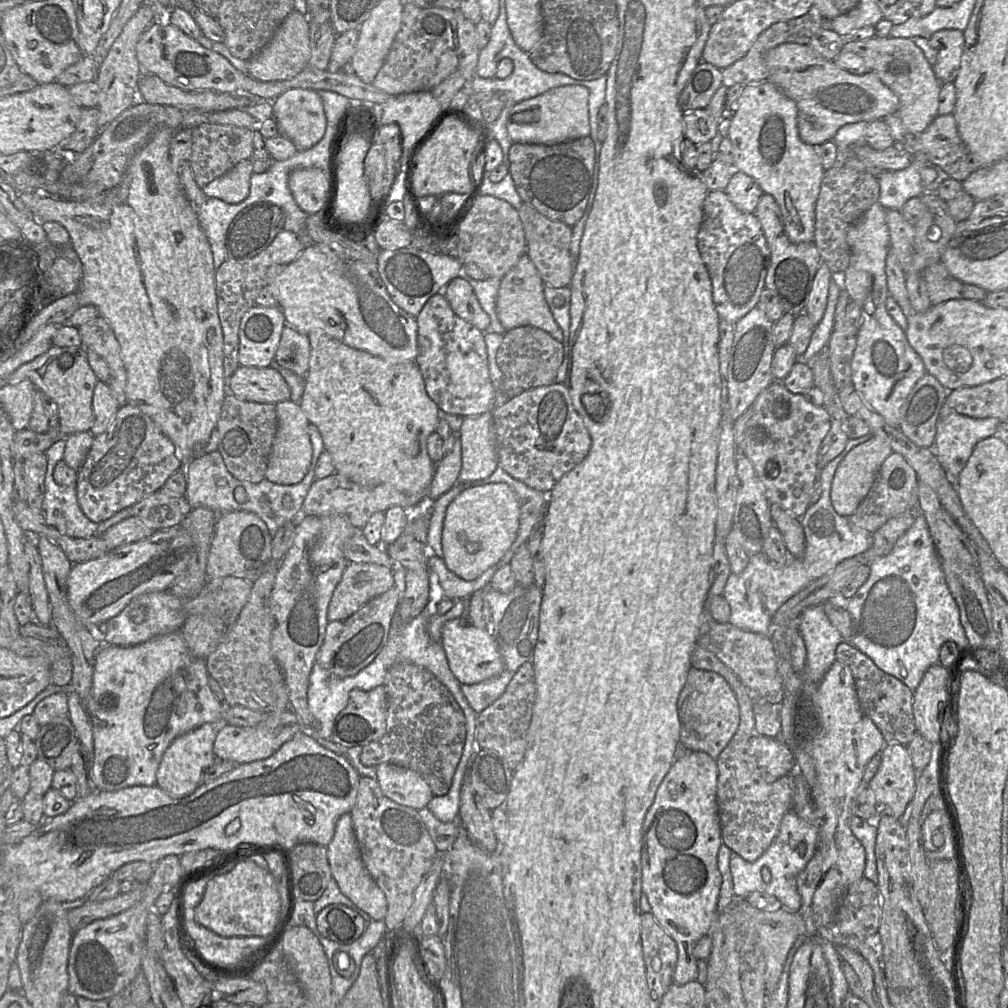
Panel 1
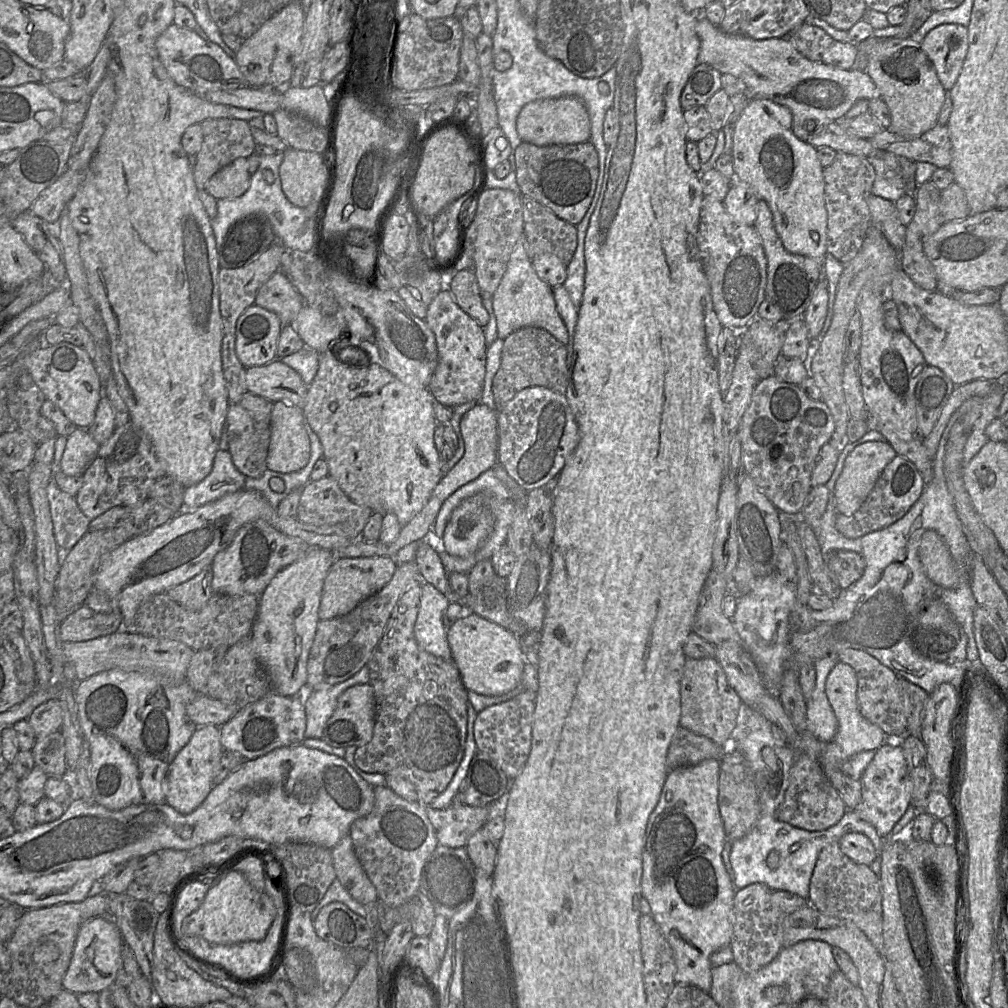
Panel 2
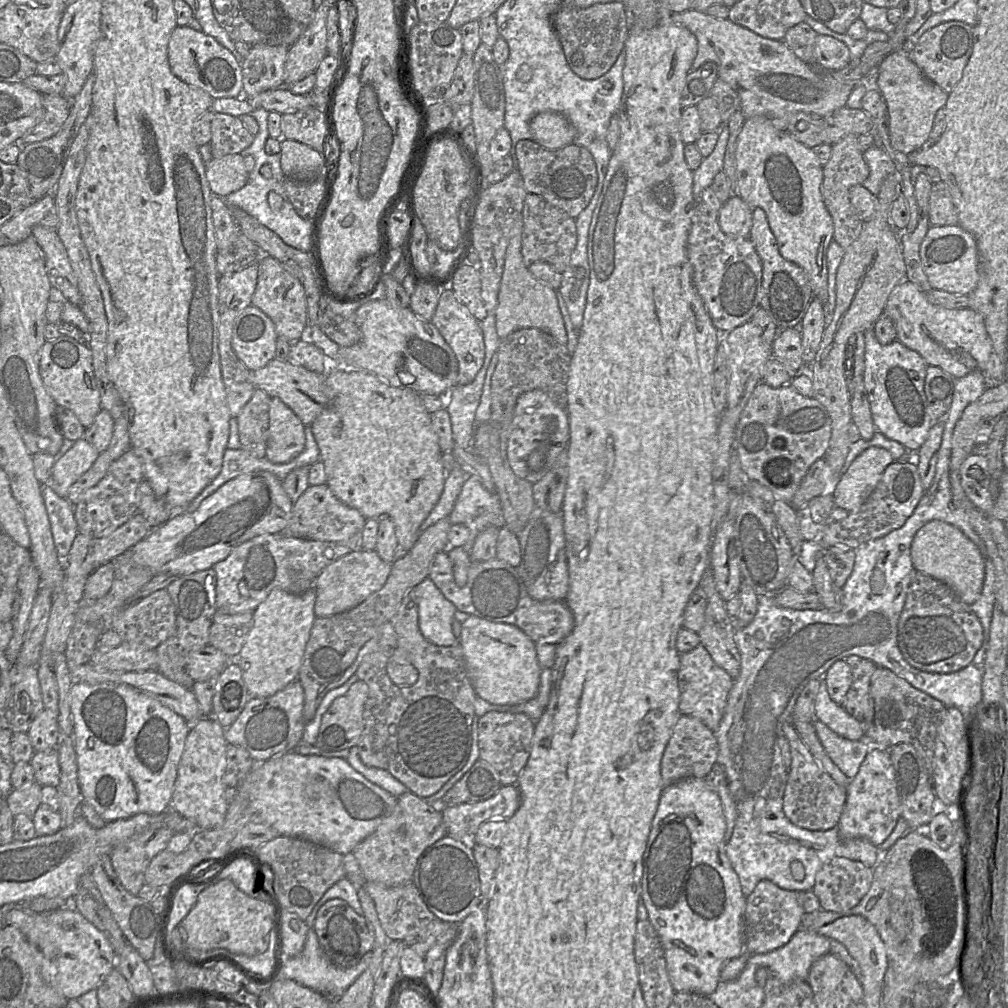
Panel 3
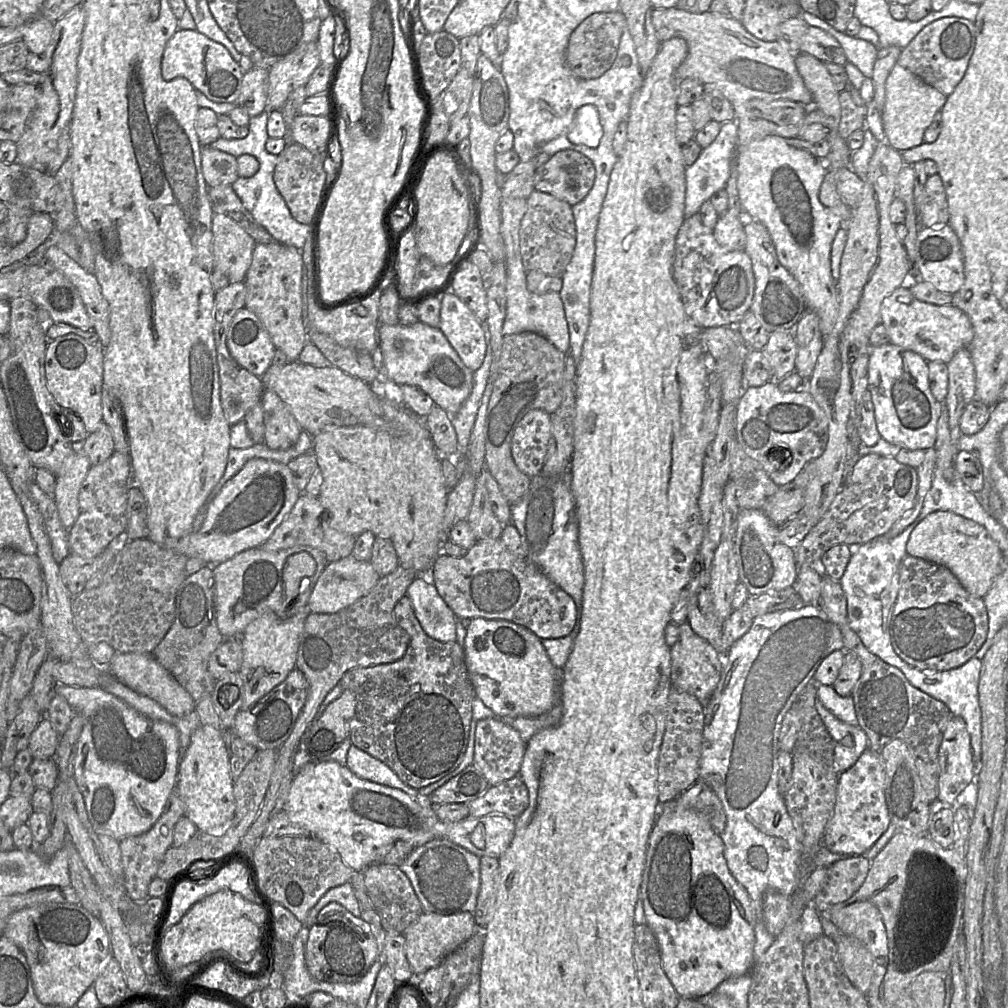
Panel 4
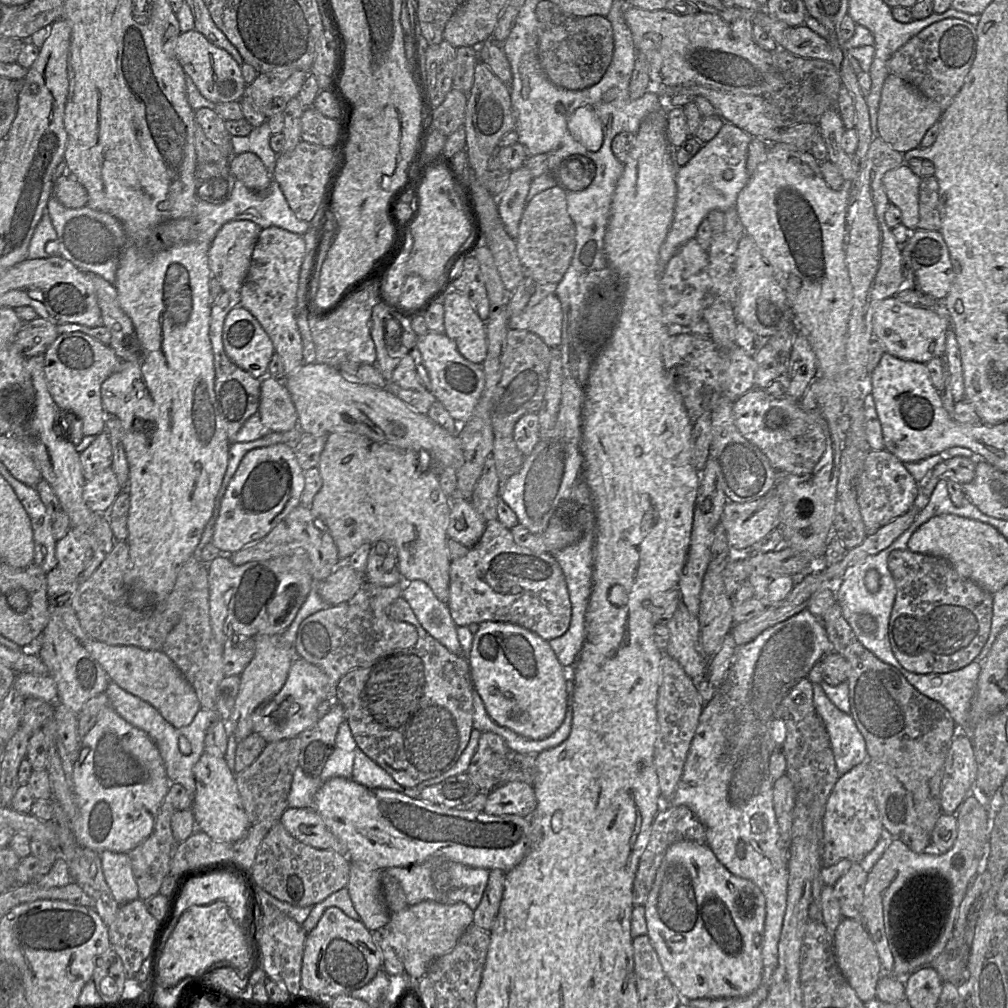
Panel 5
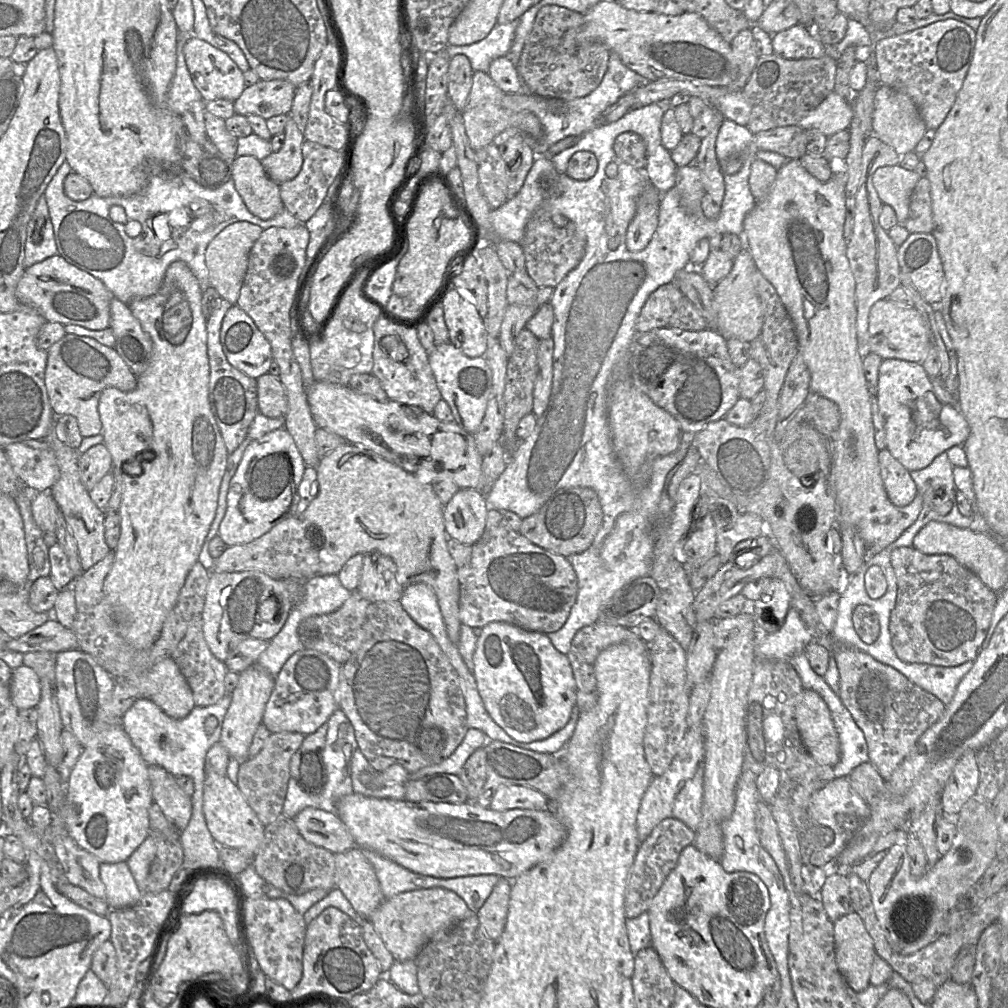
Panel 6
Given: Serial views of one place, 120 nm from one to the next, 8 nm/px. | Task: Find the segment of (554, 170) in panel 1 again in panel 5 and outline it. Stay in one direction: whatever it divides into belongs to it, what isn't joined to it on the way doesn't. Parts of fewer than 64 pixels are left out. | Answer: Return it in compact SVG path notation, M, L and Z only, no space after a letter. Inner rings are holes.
M573 154L565 158L554 177L558 185L569 191L582 191L586 189L596 174L595 163L581 154Z

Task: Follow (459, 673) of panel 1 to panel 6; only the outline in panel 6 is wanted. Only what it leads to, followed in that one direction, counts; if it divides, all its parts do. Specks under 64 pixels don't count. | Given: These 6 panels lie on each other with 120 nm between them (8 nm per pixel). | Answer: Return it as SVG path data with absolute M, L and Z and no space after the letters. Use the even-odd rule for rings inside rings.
M492 622L482 629L474 653L473 675L484 707L493 721L513 739L531 743L544 740L569 721L576 705L576 682L568 654L560 653L549 637L504 622Z

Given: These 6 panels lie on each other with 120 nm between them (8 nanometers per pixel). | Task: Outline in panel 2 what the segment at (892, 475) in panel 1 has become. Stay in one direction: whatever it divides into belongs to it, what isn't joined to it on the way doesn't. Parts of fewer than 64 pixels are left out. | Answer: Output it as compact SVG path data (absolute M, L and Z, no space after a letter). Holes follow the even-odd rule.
M897 456L884 468L874 488L862 506L851 516L838 514L837 530L847 538L861 538L864 535L883 529L901 519L920 498L926 481L916 466L903 456Z

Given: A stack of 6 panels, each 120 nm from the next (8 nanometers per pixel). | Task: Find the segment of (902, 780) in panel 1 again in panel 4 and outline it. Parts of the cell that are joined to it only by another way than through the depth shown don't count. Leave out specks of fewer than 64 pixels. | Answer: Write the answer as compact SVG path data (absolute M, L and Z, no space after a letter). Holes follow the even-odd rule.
M868 747L856 763L839 773L834 813L823 837L823 846L841 855L861 856L891 824L885 800L885 769L879 750Z

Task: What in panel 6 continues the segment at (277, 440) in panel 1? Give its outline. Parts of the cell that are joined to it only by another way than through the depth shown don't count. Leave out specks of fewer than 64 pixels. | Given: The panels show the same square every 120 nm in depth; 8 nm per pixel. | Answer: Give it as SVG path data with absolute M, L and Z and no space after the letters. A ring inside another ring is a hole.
M268 373L256 379L259 413L268 418L285 417L287 397L279 377Z

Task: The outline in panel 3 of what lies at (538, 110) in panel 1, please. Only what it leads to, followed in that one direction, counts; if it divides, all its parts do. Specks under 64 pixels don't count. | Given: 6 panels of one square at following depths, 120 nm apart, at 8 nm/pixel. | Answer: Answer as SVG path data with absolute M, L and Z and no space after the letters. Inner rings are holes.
M546 111L535 115L530 122L532 139L548 150L557 150L574 143L577 132L563 115Z

